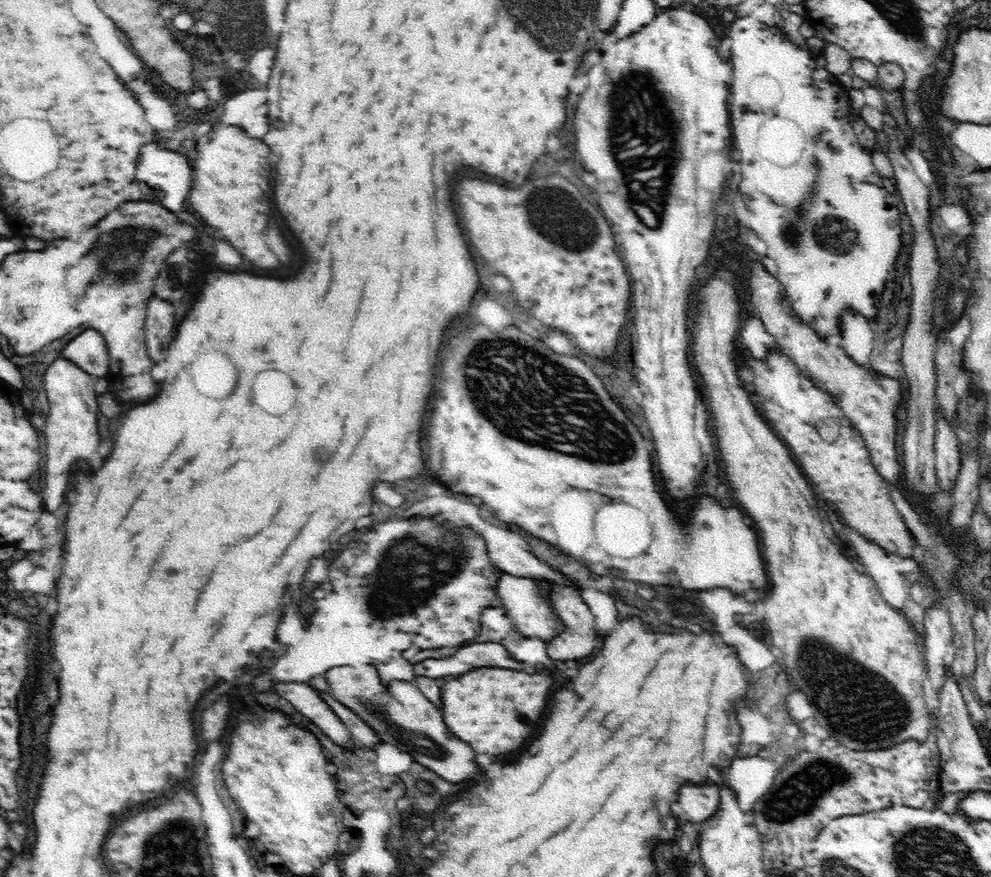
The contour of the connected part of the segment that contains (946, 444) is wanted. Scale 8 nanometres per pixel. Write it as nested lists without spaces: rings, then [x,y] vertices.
[[[940,416],[935,424],[934,454],[937,486],[949,492],[955,485],[961,464],[961,450],[950,424]]]

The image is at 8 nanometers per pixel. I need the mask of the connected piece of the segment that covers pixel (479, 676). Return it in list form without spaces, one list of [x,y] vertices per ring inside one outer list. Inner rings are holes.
[[[480,667],[446,680],[442,686],[442,714],[445,726],[473,750],[484,754],[508,754],[520,748],[520,740],[528,736],[532,720],[540,716],[540,704],[544,704],[544,692],[552,684],[550,672],[520,672],[500,667]]]

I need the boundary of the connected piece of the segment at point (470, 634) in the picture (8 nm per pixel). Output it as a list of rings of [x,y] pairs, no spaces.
[[[422,518],[422,520],[390,520],[390,522],[376,524],[374,528],[358,534],[358,540],[354,540],[350,546],[342,548],[342,552],[336,552],[336,558],[332,560],[332,564],[328,568],[328,578],[330,578],[330,584],[332,584],[332,592],[328,592],[322,600],[316,600],[316,612],[308,618],[306,640],[302,644],[298,644],[298,646],[290,646],[282,658],[274,658],[274,666],[268,670],[270,678],[254,678],[254,690],[256,692],[268,690],[270,682],[274,682],[274,680],[308,683],[308,678],[320,676],[320,674],[323,676],[330,667],[335,666],[356,666],[356,662],[375,666],[376,663],[385,663],[387,660],[393,659],[396,654],[400,656],[404,648],[412,648],[412,646],[416,651],[443,646],[451,650],[467,645],[469,642],[474,642],[476,632],[480,632],[481,611],[487,607],[500,606],[500,600],[496,598],[495,586],[496,580],[500,579],[502,572],[489,561],[483,537],[478,536],[478,534],[472,534],[472,530],[468,530],[468,528],[448,528],[448,526],[432,522],[430,518]]]

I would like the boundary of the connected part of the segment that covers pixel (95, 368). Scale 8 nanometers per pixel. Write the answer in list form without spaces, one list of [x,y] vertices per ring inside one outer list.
[[[84,327],[84,330],[70,339],[61,351],[66,356],[66,359],[70,359],[72,363],[76,363],[78,367],[84,369],[88,374],[96,378],[106,378],[109,372],[109,356],[106,341],[96,329]]]

